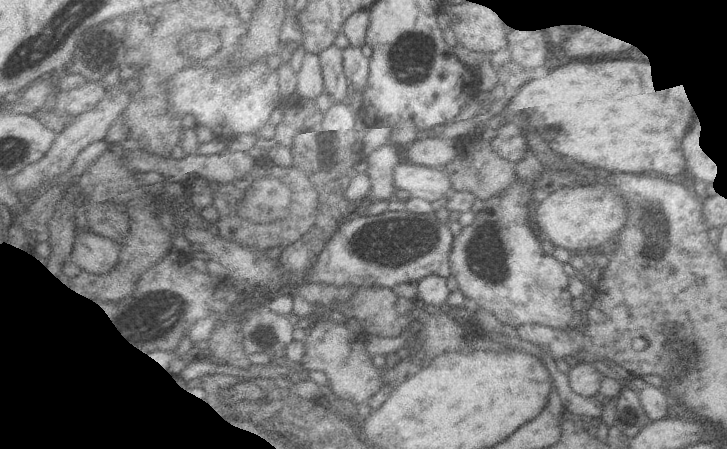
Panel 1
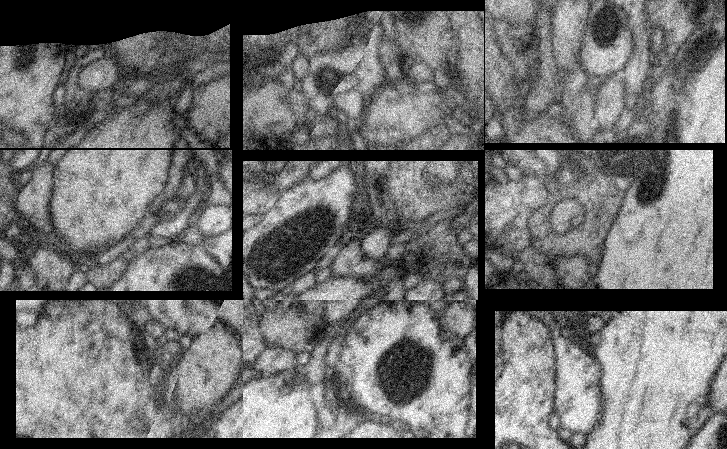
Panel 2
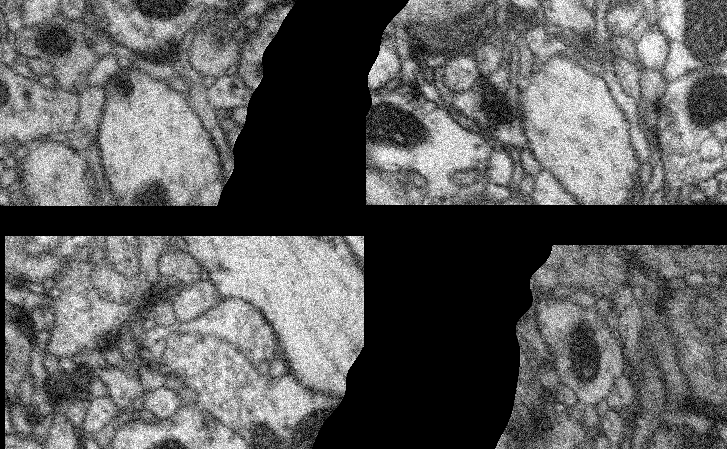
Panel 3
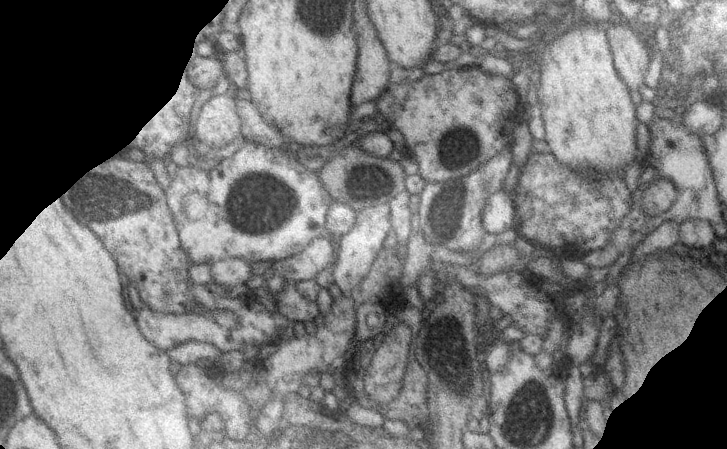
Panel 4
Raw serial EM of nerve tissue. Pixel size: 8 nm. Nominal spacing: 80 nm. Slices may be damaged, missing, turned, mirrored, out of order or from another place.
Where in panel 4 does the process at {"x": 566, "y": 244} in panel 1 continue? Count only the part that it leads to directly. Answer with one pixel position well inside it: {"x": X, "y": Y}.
{"x": 399, "y": 12}

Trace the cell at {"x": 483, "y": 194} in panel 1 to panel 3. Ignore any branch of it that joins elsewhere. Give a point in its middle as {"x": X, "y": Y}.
{"x": 75, "y": 47}

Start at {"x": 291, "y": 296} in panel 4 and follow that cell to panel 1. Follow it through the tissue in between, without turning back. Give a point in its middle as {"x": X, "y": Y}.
{"x": 335, "y": 82}

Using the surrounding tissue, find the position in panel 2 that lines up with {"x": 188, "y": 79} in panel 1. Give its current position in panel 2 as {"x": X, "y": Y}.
{"x": 545, "y": 190}

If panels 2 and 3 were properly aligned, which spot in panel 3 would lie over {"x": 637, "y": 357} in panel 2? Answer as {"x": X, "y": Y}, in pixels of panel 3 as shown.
{"x": 253, "y": 259}

